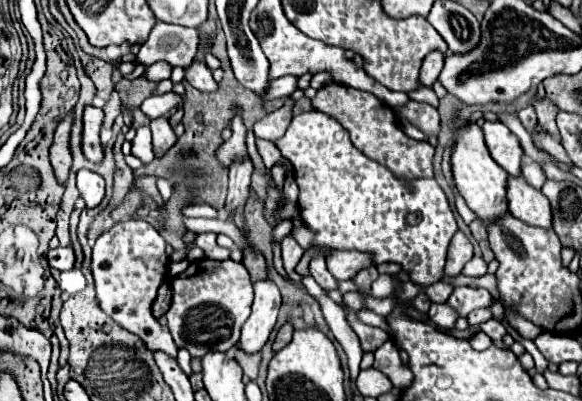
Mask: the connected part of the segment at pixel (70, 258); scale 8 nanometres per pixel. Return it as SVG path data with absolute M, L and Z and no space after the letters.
M56 247L48 251L48 263L50 267L58 269L58 271L68 271L74 267L76 257L74 257L74 249L72 247Z

